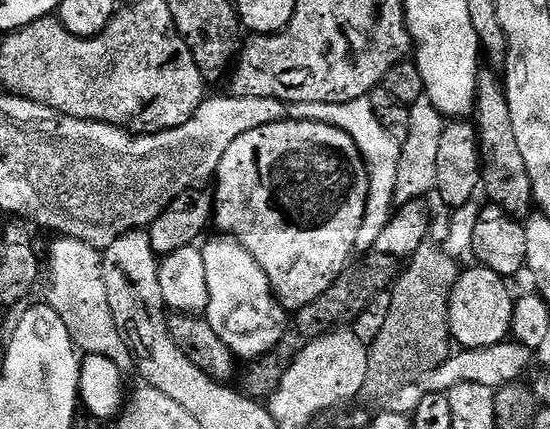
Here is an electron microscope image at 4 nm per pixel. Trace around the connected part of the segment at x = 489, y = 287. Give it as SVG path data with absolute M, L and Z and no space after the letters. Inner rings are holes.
M473 267L463 268L452 287L448 303L450 335L455 342L459 341L462 349L487 349L501 345L511 336L510 324L514 314L515 294L510 294L507 278L496 275L496 271Z

